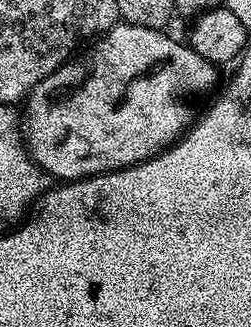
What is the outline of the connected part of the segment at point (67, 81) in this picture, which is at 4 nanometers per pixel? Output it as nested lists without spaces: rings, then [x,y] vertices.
[[[118,22],[112,27],[111,30],[109,30],[109,32],[103,33],[103,35],[101,35],[99,39],[97,39],[95,43],[91,45],[91,47],[93,46],[93,48],[90,49],[89,52],[81,51],[79,55],[77,55],[75,58],[69,60],[68,63],[63,64],[62,67],[57,70],[57,72],[55,72],[54,74],[50,74],[42,82],[38,82],[38,86],[34,86],[34,90],[29,94],[28,99],[26,101],[26,107],[28,107],[28,117],[26,115],[23,117],[22,131],[24,133],[24,139],[28,146],[28,155],[32,157],[32,160],[35,162],[35,164],[37,164],[37,166],[39,166],[45,174],[52,178],[55,178],[55,176],[57,176],[55,178],[57,181],[67,182],[69,180],[85,180],[87,176],[97,176],[98,174],[102,174],[103,172],[113,172],[114,170],[118,170],[119,168],[129,168],[130,166],[134,166],[135,164],[143,164],[144,161],[149,160],[150,158],[154,158],[160,152],[165,152],[166,149],[170,147],[170,145],[175,144],[176,141],[179,140],[180,137],[188,131],[190,125],[193,123],[194,120],[194,112],[192,116],[192,103],[194,103],[195,100],[199,98],[199,96],[206,95],[207,92],[215,86],[216,72],[218,72],[218,68],[217,65],[211,64],[210,62],[206,62],[205,60],[203,60],[201,56],[194,51],[194,49],[188,47],[187,43],[180,41],[179,44],[178,41],[171,40],[171,38],[167,36],[168,34],[169,33],[167,31],[158,28],[147,28],[146,26],[134,26],[133,24],[125,24],[123,22]]]

